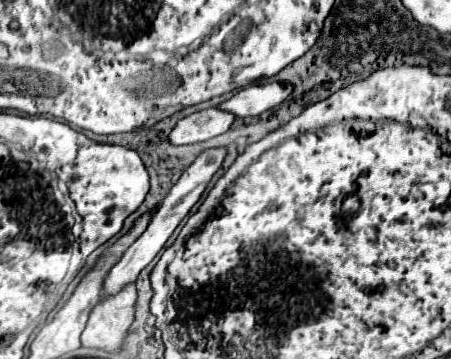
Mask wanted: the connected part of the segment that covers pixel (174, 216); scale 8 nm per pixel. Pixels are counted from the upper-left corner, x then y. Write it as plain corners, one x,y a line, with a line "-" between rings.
224,148
204,150
204,152
196,158
196,162
190,166
190,170
186,170
186,172
182,174
182,178
174,184
174,188
170,190
170,194
166,196
166,200
162,202
162,206
158,208
158,212
152,216
150,226
146,228
146,232
144,232
130,248
124,250
122,258
118,260
118,264
114,264
112,270
106,274
106,278
104,278
104,294
102,294
102,296
114,296
114,294
118,294
118,290
122,290
124,286
136,282
138,274
140,274
140,272
154,260
154,256
164,248
166,240
172,236
172,232
176,230
176,226
180,224
180,220
182,220
184,216
188,216
190,210
192,210
192,206
200,200
206,184
210,182
210,178
214,176
214,172
222,166
224,156
226,156
226,150
224,150

